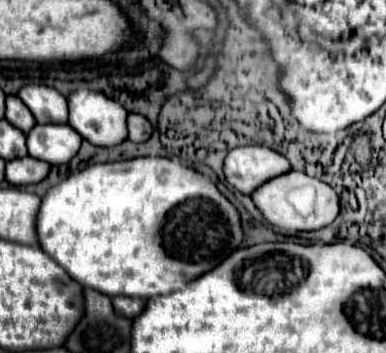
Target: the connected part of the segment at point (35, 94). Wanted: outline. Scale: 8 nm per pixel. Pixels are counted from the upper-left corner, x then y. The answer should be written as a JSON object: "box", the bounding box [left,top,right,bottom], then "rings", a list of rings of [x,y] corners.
{"box":[17,85,67,123],"rings":[[[27,85],[17,95],[31,109],[37,123],[67,123],[67,99],[57,89]]]}

